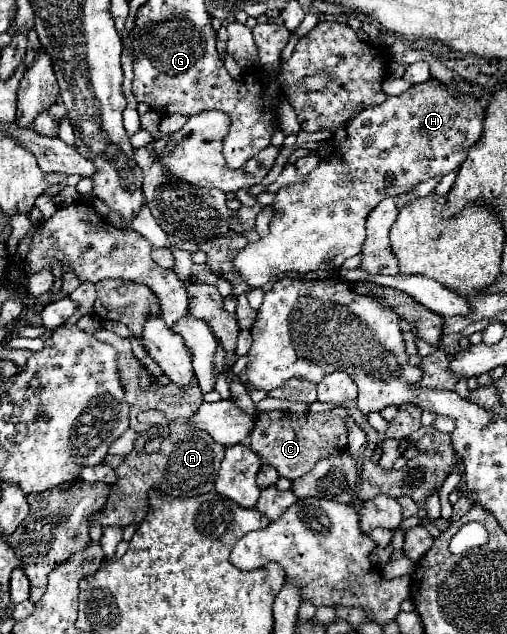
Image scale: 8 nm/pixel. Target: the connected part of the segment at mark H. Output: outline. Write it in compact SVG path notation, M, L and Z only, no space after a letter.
M434 78L424 84L412 86L400 96L390 96L384 104L362 110L362 114L358 114L358 118L354 118L354 122L346 126L348 138L330 158L322 160L320 166L312 170L304 182L286 186L276 194L270 234L260 238L258 242L250 242L236 254L236 258L232 260L234 272L248 284L248 288L262 288L272 278L272 274L292 270L298 274L306 274L340 268L346 258L360 254L366 238L364 220L376 204L380 204L388 196L408 192L422 180L438 174L448 174L466 160L468 148L482 134L484 110L484 102L470 102L470 106L454 102L454 96L448 94L446 86Z

